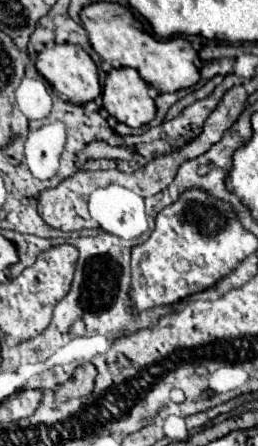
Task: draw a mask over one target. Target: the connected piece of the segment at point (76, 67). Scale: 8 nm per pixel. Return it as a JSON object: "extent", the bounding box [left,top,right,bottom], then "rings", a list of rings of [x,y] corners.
{"extent":[37,44,101,104],"rings":[[[55,44],[51,48],[45,48],[37,56],[37,70],[53,86],[53,90],[59,92],[71,104],[85,104],[89,100],[95,100],[101,94],[97,66],[95,66],[91,56],[81,46],[75,46],[75,44]]]}

